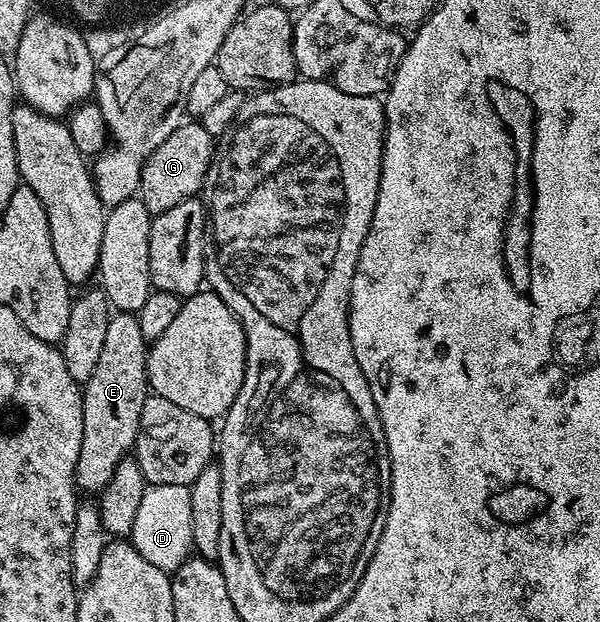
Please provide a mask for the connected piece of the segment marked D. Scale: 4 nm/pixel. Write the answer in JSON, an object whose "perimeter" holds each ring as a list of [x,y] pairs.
{"perimeter":[[[148,484],[145,494],[141,494],[141,506],[137,509],[137,518],[129,543],[145,558],[153,562],[157,570],[174,574],[193,552],[193,510],[189,507],[190,487]]]}

